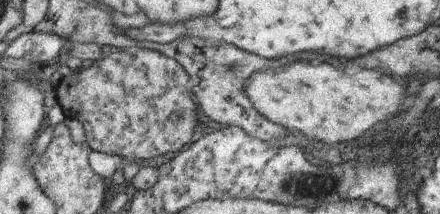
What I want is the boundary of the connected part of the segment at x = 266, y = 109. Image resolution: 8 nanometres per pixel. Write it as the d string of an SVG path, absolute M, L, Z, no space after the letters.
M295 62L279 72L253 74L243 83L253 107L273 123L300 131L309 139L326 143L344 142L363 136L377 122L391 116L403 100L405 88L379 70L347 74L329 62Z

